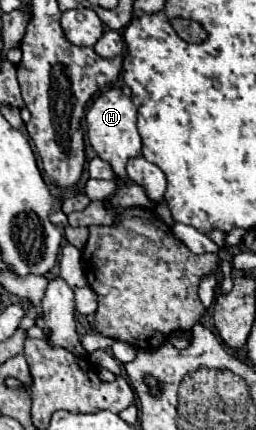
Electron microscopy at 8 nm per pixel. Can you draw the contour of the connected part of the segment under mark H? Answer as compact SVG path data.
M110 88L110 90L102 92L96 98L96 102L90 106L90 110L86 114L88 140L94 148L94 152L112 166L114 176L116 176L114 180L102 180L102 182L89 179L86 182L86 196L90 200L106 200L116 192L116 188L120 184L126 184L126 186L130 184L130 180L126 176L126 162L130 158L140 156L140 152L142 152L142 140L136 130L136 116L138 116L138 112L136 112L134 102L128 96L124 96L124 92L120 88Z

